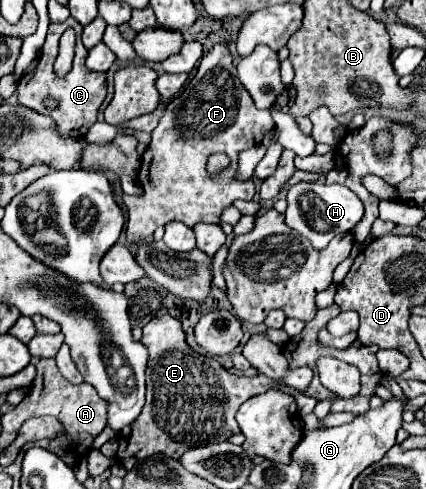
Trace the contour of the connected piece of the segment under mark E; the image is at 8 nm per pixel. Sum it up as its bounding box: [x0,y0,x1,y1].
[116,315,276,471]

